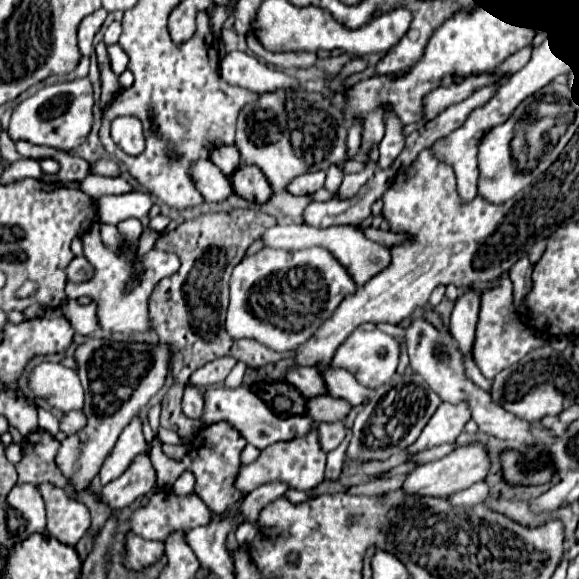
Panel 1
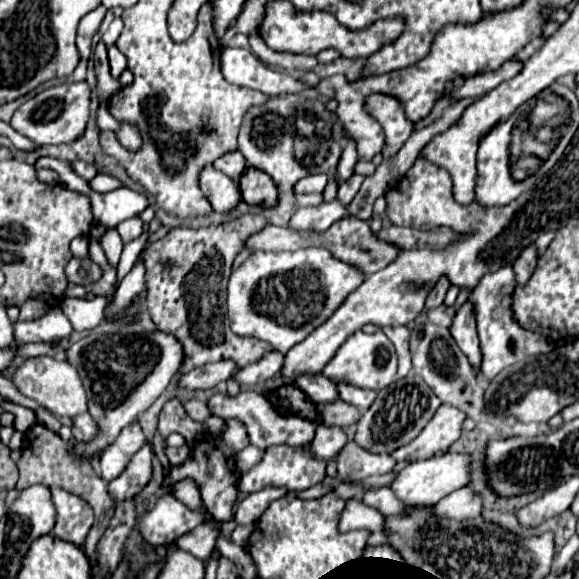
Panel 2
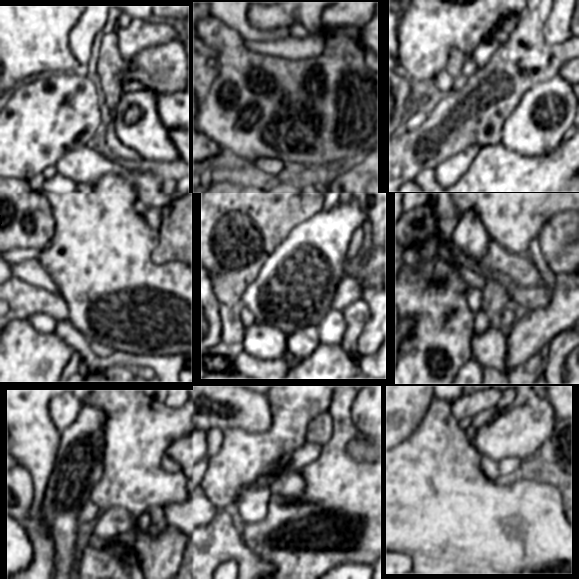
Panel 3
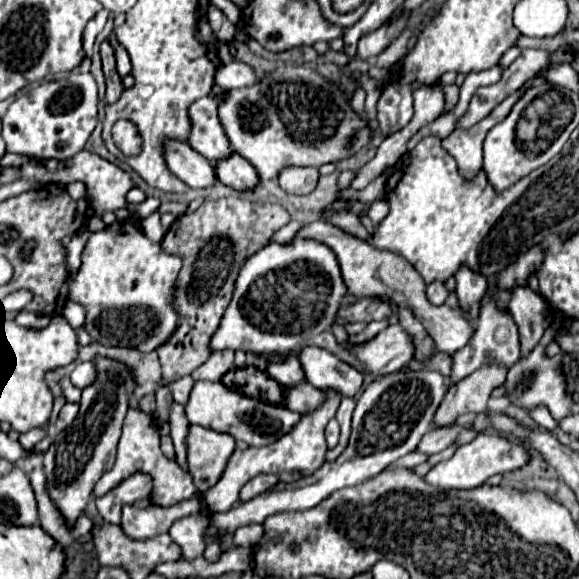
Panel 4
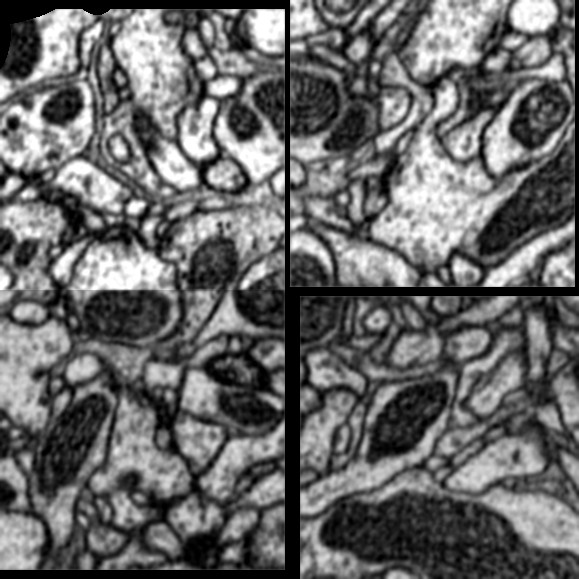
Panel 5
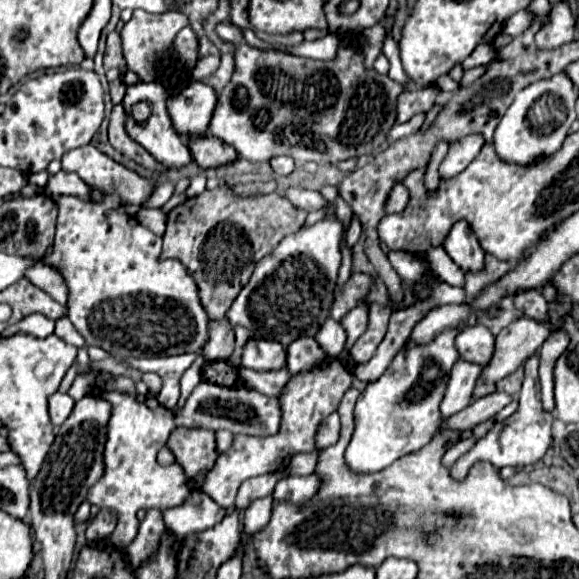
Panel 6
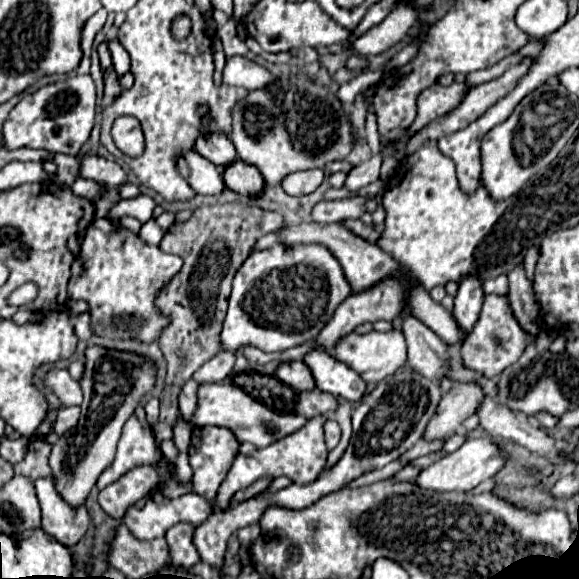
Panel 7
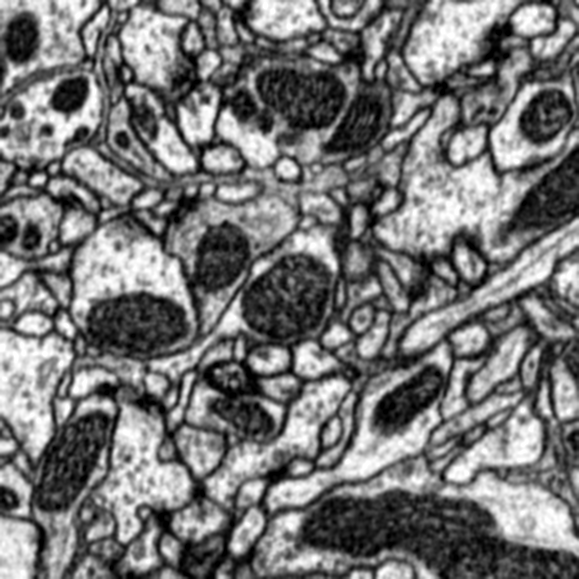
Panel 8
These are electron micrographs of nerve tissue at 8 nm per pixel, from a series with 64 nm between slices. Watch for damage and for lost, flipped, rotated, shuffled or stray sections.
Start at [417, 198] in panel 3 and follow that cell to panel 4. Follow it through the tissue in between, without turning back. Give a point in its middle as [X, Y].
[380, 209]

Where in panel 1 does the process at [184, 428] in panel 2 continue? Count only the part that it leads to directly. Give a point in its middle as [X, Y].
[189, 310]

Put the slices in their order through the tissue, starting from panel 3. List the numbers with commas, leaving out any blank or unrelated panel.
3, 6, 8, 5, 4, 7, 1, 2

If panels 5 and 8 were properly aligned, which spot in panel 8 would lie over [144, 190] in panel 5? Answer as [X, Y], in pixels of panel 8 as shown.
[149, 181]

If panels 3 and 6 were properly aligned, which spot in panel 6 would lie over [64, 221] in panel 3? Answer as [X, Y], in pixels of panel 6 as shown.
[66, 225]

